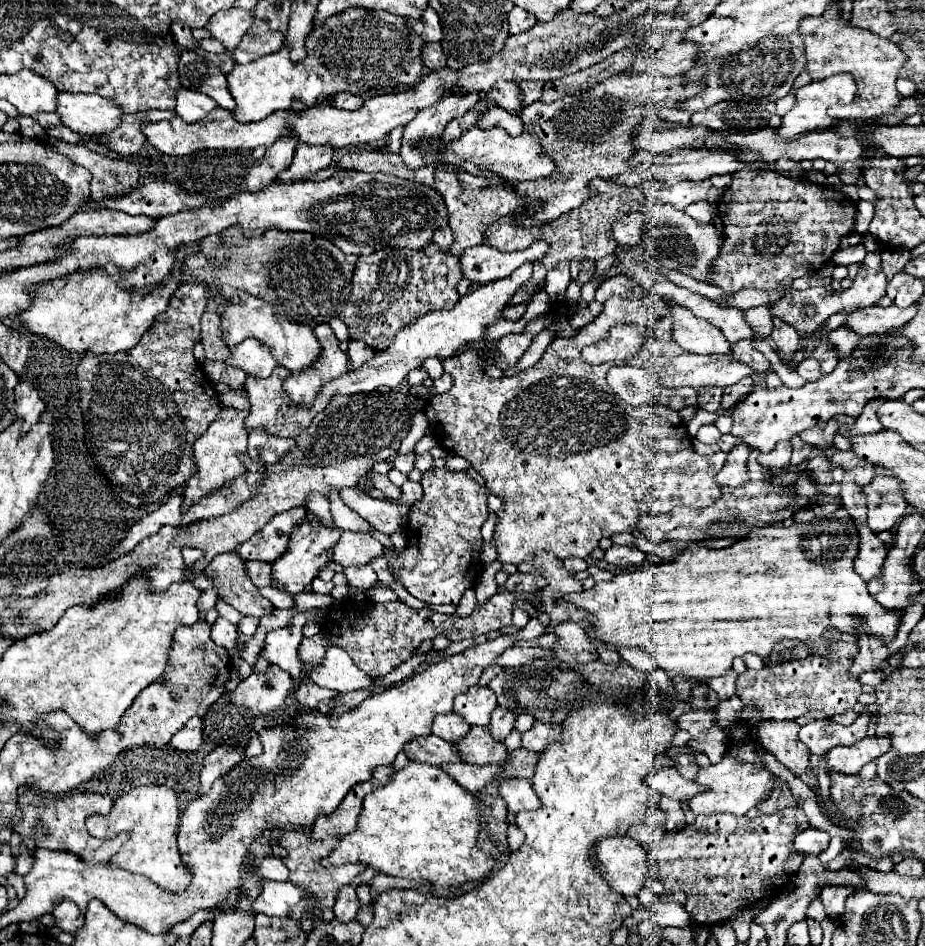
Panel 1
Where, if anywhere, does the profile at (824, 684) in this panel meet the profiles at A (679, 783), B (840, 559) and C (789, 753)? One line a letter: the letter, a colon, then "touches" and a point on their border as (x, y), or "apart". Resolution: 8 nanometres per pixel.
A: apart
B: touches (828, 653)
C: touches (778, 720)

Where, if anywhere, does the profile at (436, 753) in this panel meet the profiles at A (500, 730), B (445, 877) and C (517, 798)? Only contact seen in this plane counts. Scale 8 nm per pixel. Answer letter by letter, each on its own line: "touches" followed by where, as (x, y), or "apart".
A: apart
B: touches (426, 762)
C: apart

